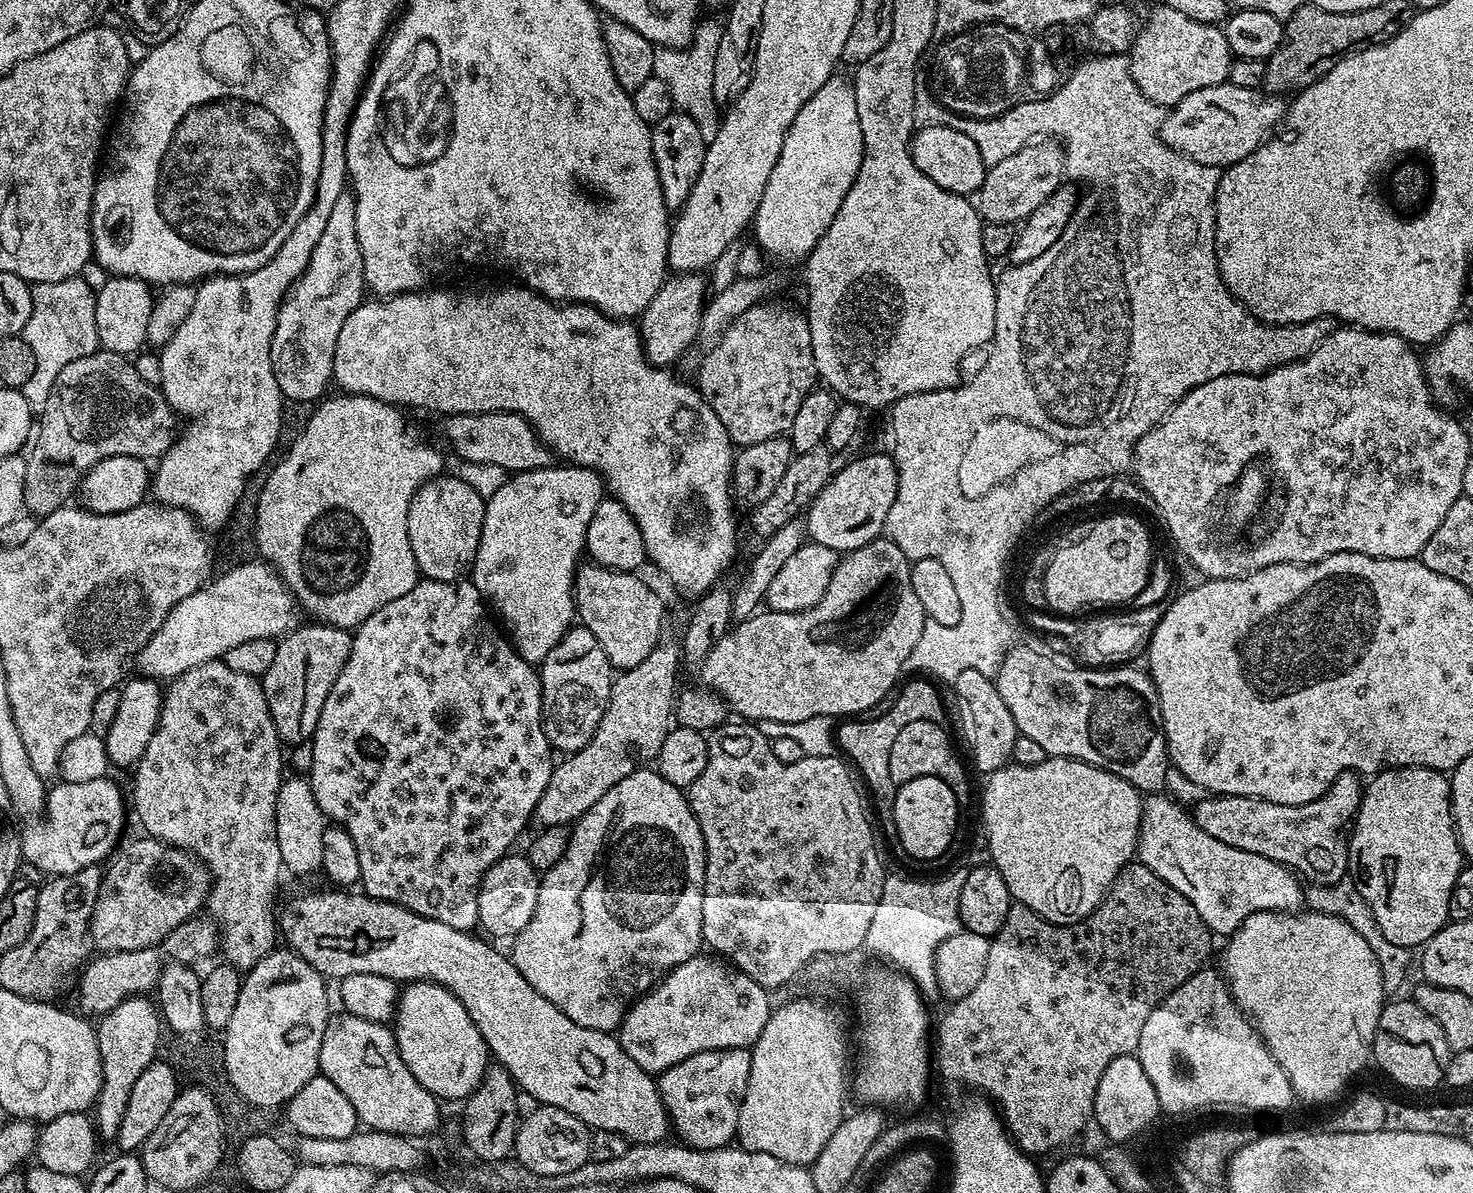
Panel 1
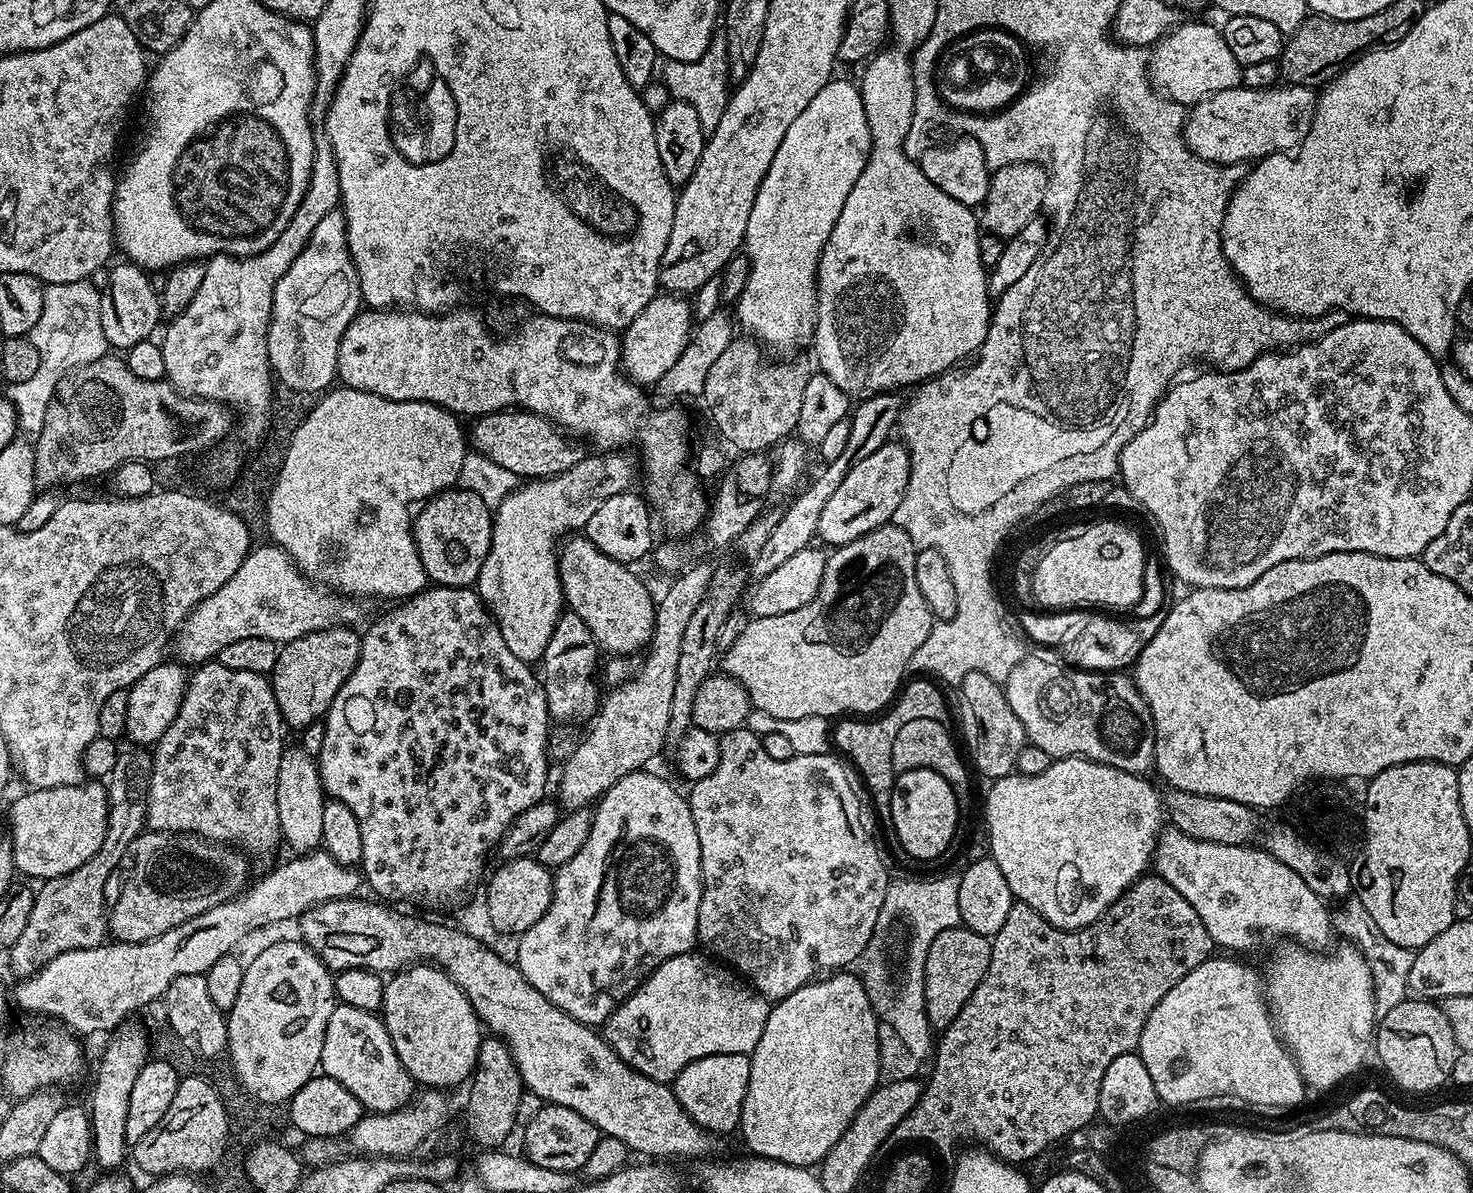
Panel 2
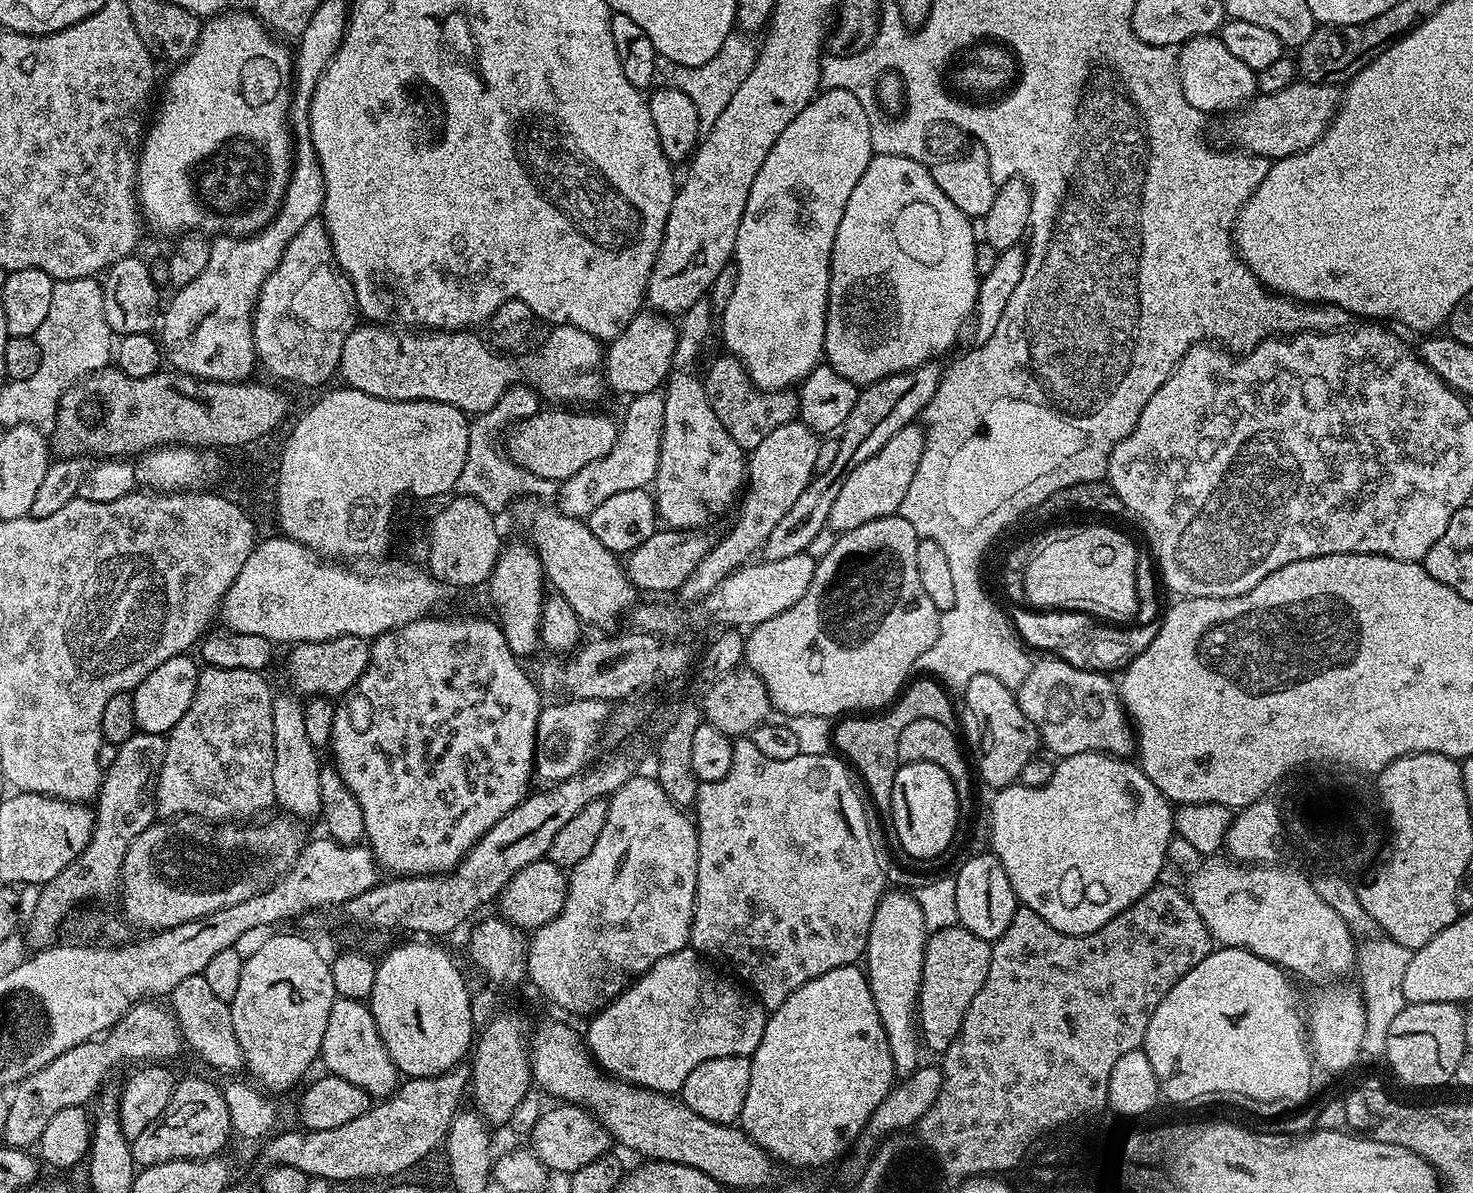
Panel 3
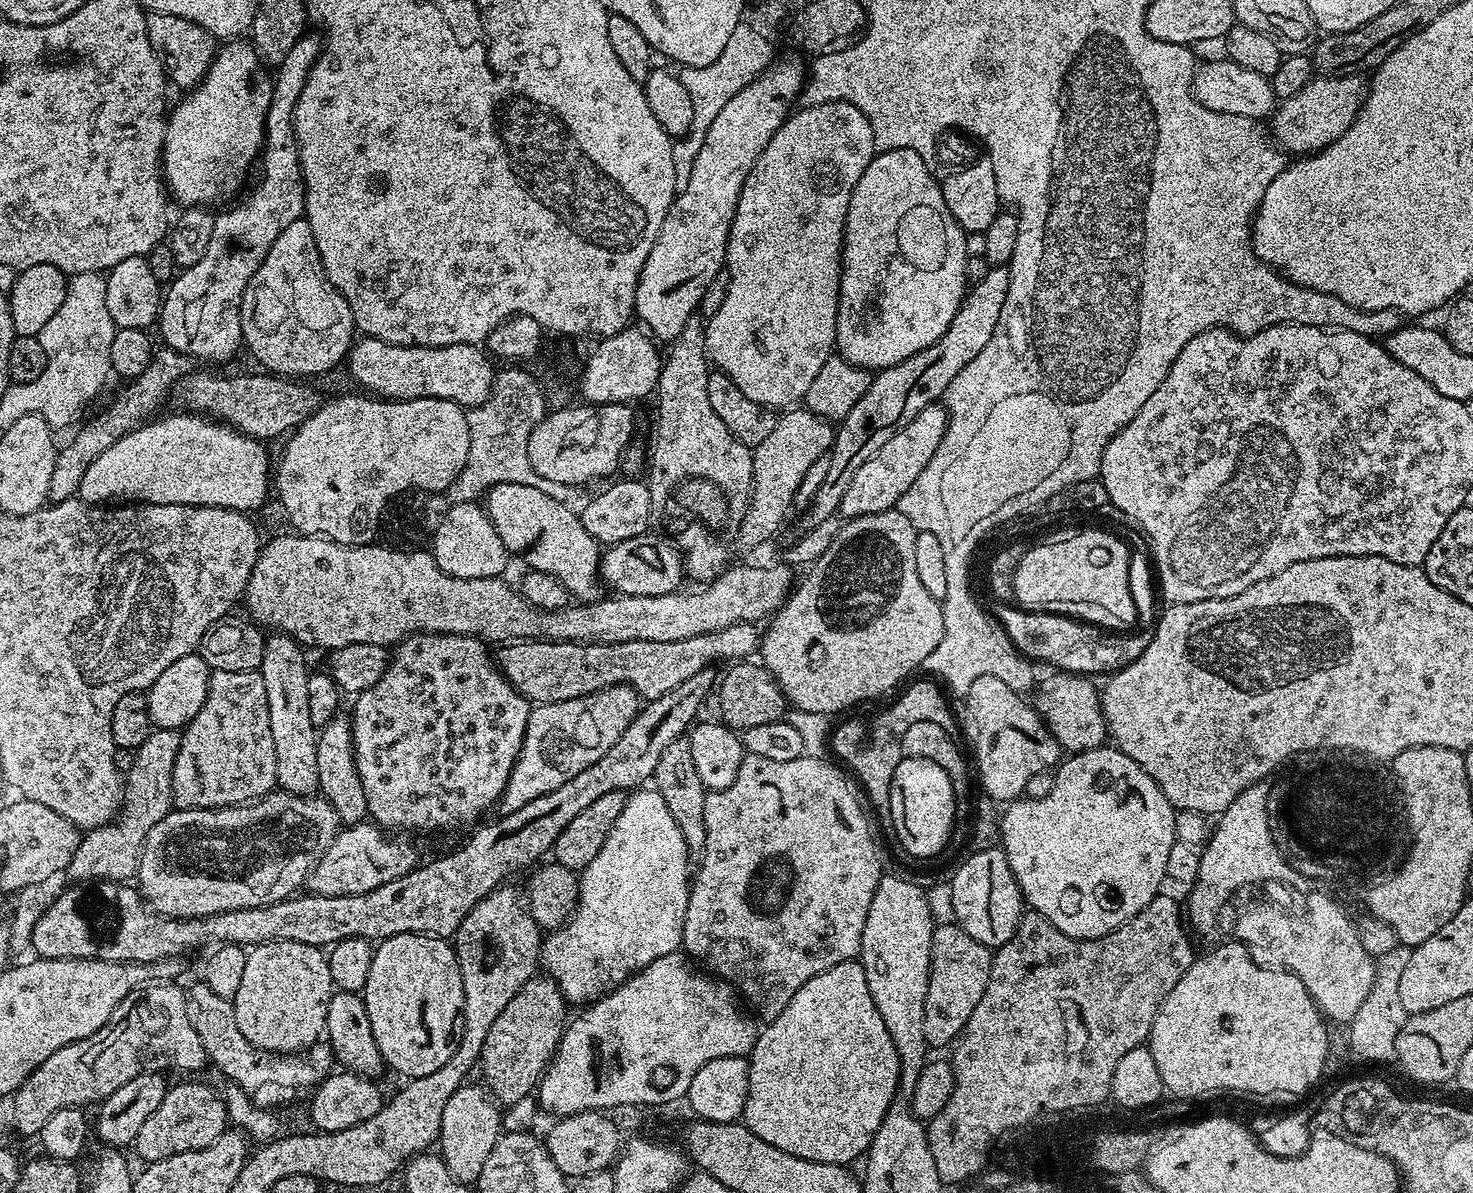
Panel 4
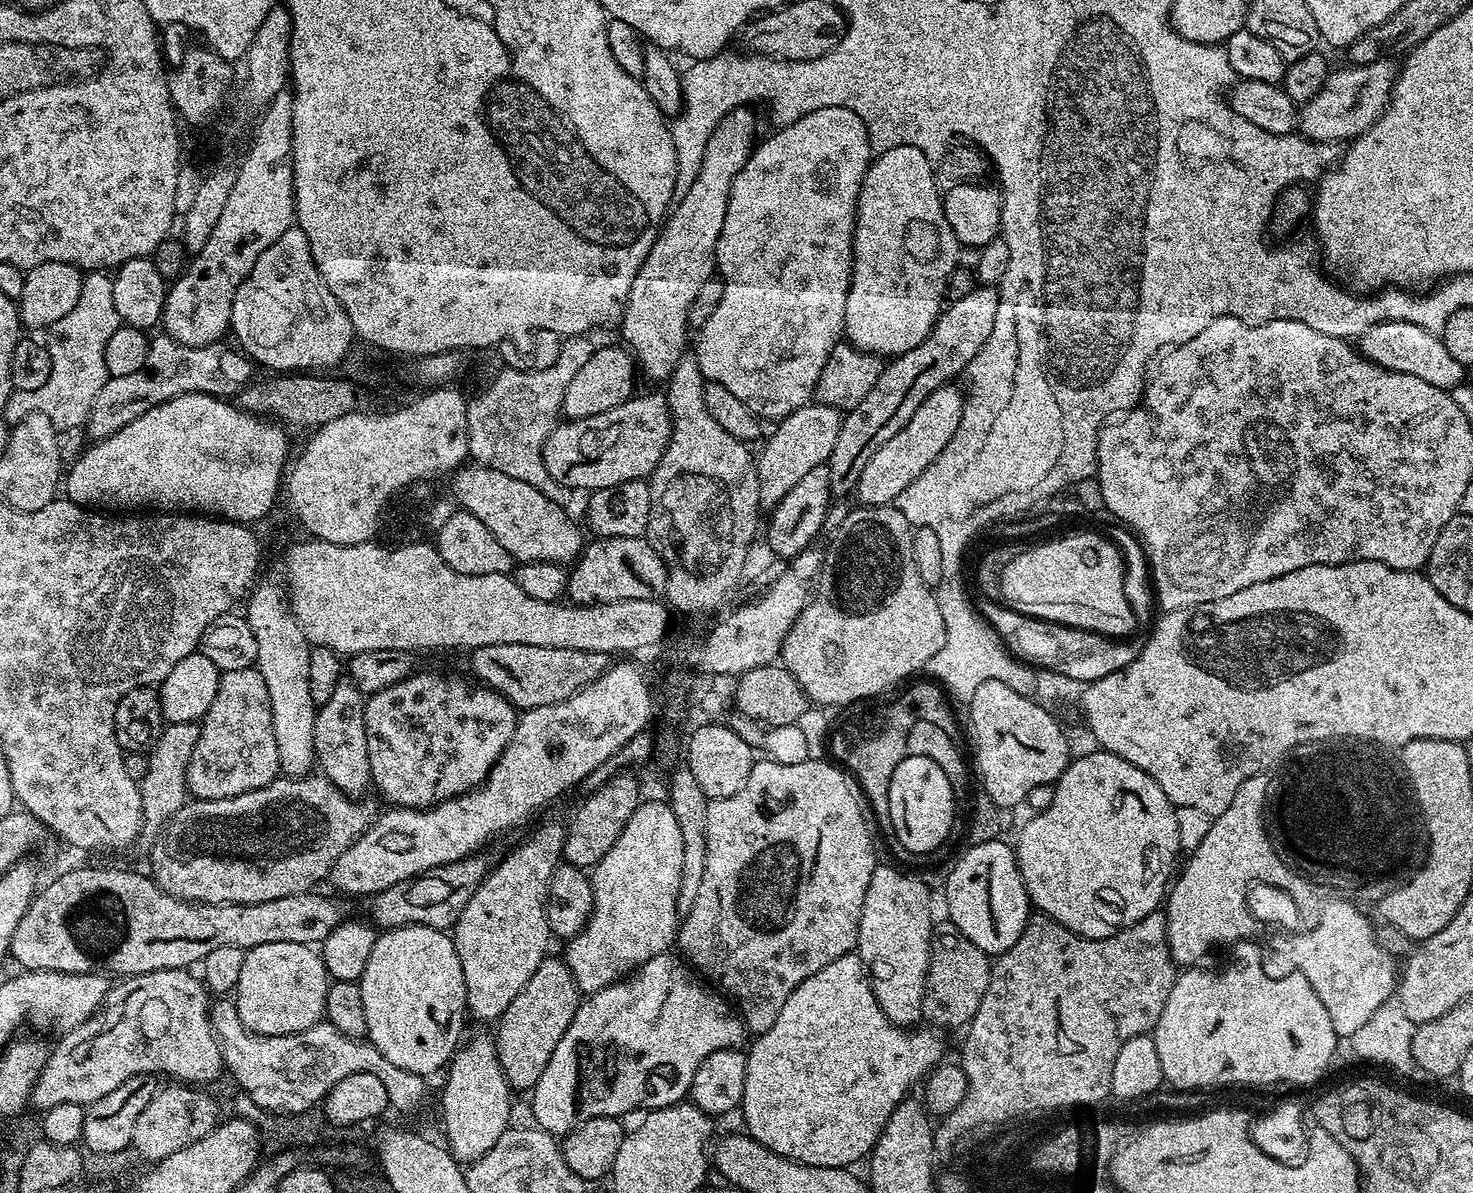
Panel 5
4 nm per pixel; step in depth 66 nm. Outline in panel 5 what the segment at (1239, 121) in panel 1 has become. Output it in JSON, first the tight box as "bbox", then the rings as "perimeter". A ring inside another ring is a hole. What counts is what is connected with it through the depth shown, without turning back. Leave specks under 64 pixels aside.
{"bbox":[1299,58,1398,145],"perimeter":[[[1385,58],[1375,60],[1369,64],[1343,66],[1344,68],[1338,69],[1337,72],[1336,69],[1329,71],[1328,81],[1322,86],[1322,90],[1318,90],[1318,94],[1314,94],[1314,98],[1310,98],[1299,109],[1299,135],[1305,136],[1308,140],[1317,140],[1323,144],[1339,145],[1341,143],[1340,140],[1351,142],[1368,130],[1370,126],[1374,126],[1374,122],[1388,107],[1388,100],[1392,96],[1392,87],[1396,81],[1398,68],[1395,63],[1392,65],[1390,61],[1391,59]]]}

